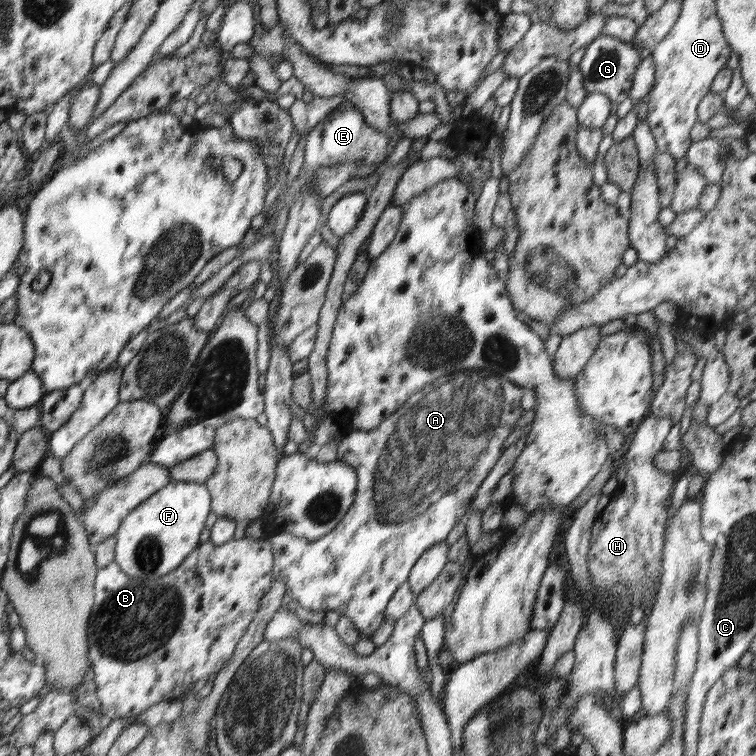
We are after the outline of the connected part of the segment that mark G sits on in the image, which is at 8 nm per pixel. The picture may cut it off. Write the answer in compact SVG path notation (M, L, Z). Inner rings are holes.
M598 36L584 48L584 57L579 66L583 74L587 94L603 92L610 99L612 108L617 108L631 91L633 76L641 61L641 54L636 48L614 36Z

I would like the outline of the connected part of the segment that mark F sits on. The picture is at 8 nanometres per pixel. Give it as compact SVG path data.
M170 482L159 492L152 494L130 512L120 529L116 532L115 560L122 572L131 577L142 578L145 582L167 575L180 564L199 545L200 535L205 529L205 522L211 513L211 496L203 483Z

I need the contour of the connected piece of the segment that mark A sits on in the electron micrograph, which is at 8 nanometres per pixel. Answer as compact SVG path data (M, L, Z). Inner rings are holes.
M466 368L460 372L453 372L447 377L436 378L430 384L426 384L420 395L412 395L404 404L397 408L388 418L385 418L374 430L354 430L348 435L340 436L337 461L352 466L357 472L357 488L354 502L343 520L332 532L318 538L308 540L298 538L288 533L268 533L267 541L272 545L274 564L272 576L274 580L283 580L290 598L296 600L300 606L308 610L336 610L340 615L345 616L353 622L354 628L362 637L371 638L376 629L385 620L385 610L388 602L396 593L396 590L408 581L408 577L414 563L434 544L442 542L450 534L452 528L466 514L471 502L477 494L478 488L488 476L490 470L496 465L501 454L504 452L504 440L515 429L516 422L524 414L520 406L522 398L522 387L510 382L500 375L494 374L486 368Z

